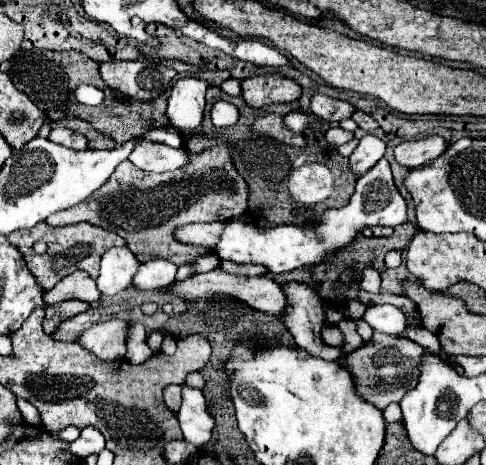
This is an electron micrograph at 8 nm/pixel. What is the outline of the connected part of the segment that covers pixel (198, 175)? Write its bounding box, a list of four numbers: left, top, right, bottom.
[46,144,248,266]

